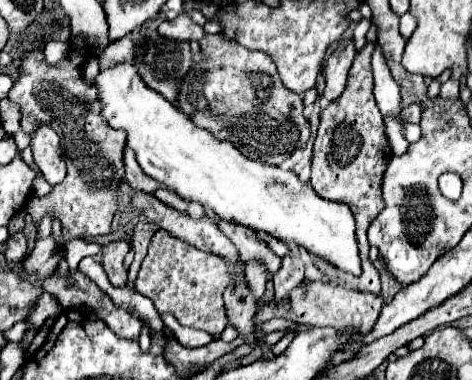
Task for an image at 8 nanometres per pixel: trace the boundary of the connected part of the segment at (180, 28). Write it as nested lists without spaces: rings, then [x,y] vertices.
[[[187,13],[177,15],[173,21],[163,21],[159,25],[159,33],[175,41],[199,41],[205,35],[203,27],[199,27]]]

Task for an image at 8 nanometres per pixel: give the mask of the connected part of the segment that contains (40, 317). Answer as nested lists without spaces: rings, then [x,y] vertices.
[[[43,293],[41,299],[39,299],[39,303],[37,303],[37,307],[35,307],[33,313],[31,313],[31,319],[27,319],[27,323],[39,327],[39,325],[43,325],[49,317],[53,317],[57,311],[59,311],[59,301],[57,301],[51,293]]]

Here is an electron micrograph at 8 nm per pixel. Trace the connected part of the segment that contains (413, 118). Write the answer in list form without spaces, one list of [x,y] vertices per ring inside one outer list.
[[[409,105],[401,111],[401,119],[407,123],[419,123],[421,119],[421,107],[419,105]]]

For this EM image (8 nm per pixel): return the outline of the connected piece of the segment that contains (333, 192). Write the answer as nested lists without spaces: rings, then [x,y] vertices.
[[[369,41],[365,49],[357,53],[353,67],[349,71],[345,93],[337,101],[329,103],[327,109],[321,111],[321,125],[315,137],[309,183],[319,197],[327,201],[341,201],[351,205],[351,211],[357,221],[357,241],[359,241],[359,257],[361,257],[363,273],[359,277],[353,277],[351,273],[341,273],[337,267],[329,265],[329,261],[321,261],[319,257],[313,257],[313,265],[333,281],[349,283],[357,291],[381,293],[379,273],[369,261],[367,229],[375,219],[375,215],[385,207],[385,203],[381,201],[381,181],[383,181],[385,167],[391,159],[391,147],[385,137],[383,115],[373,97],[373,71],[371,71],[373,51],[375,51],[375,43]]]

